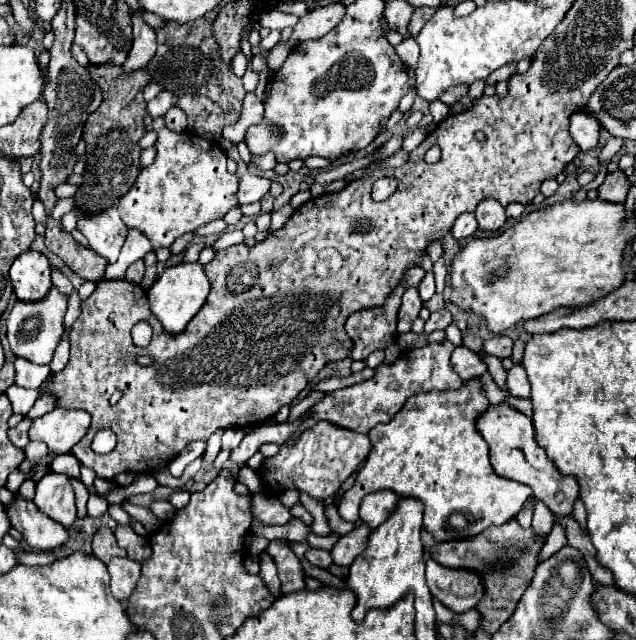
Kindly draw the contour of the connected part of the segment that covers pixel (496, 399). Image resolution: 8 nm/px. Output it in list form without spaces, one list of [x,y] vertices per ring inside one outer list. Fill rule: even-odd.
[[[486,373],[484,377],[480,377],[480,387],[482,387],[486,399],[490,401],[490,405],[498,405],[498,403],[502,403],[504,397],[506,397],[506,395],[496,387],[496,383],[492,381],[492,377],[490,377],[488,373]]]

